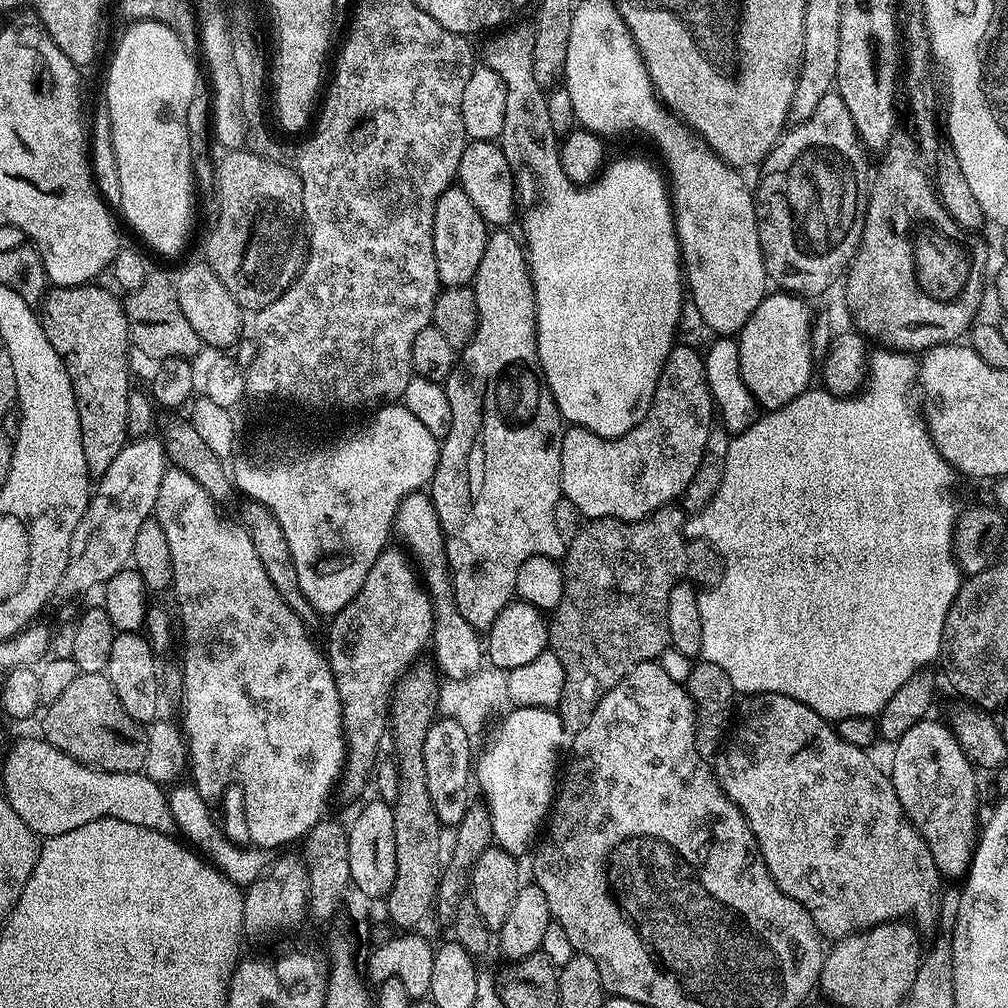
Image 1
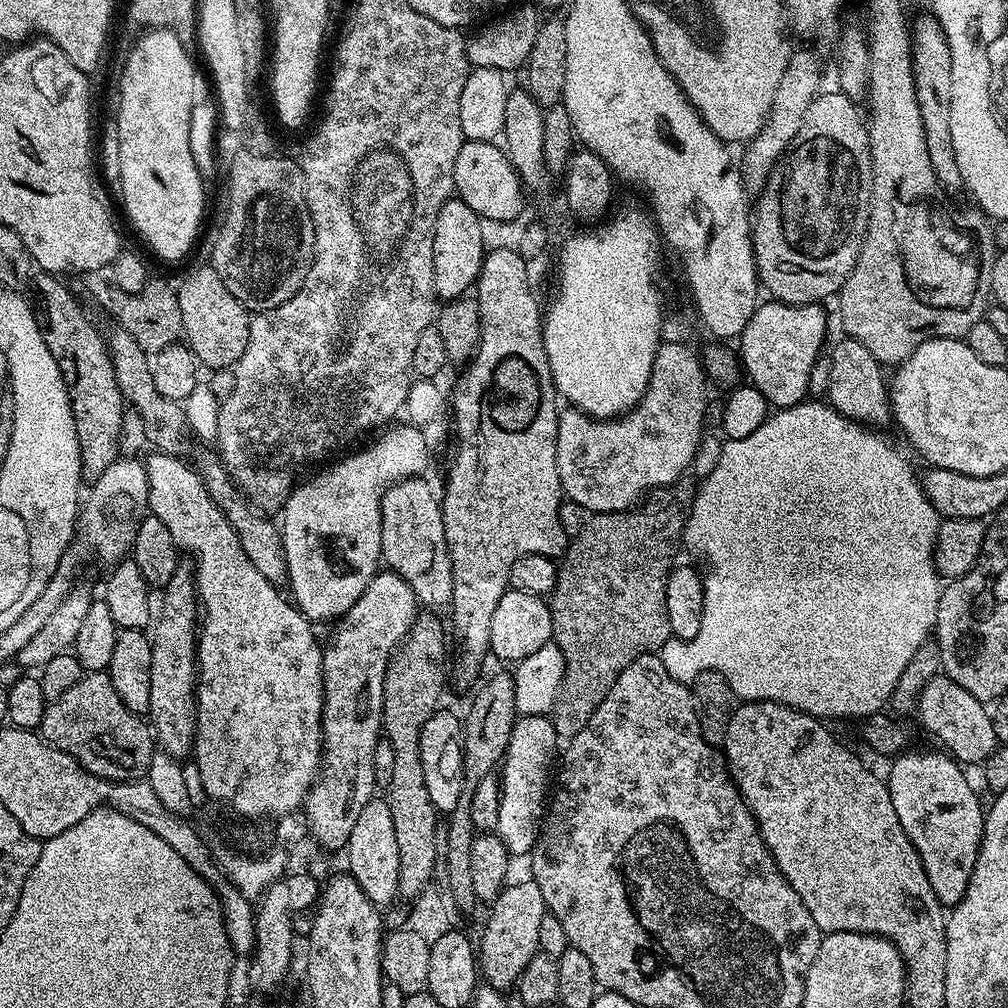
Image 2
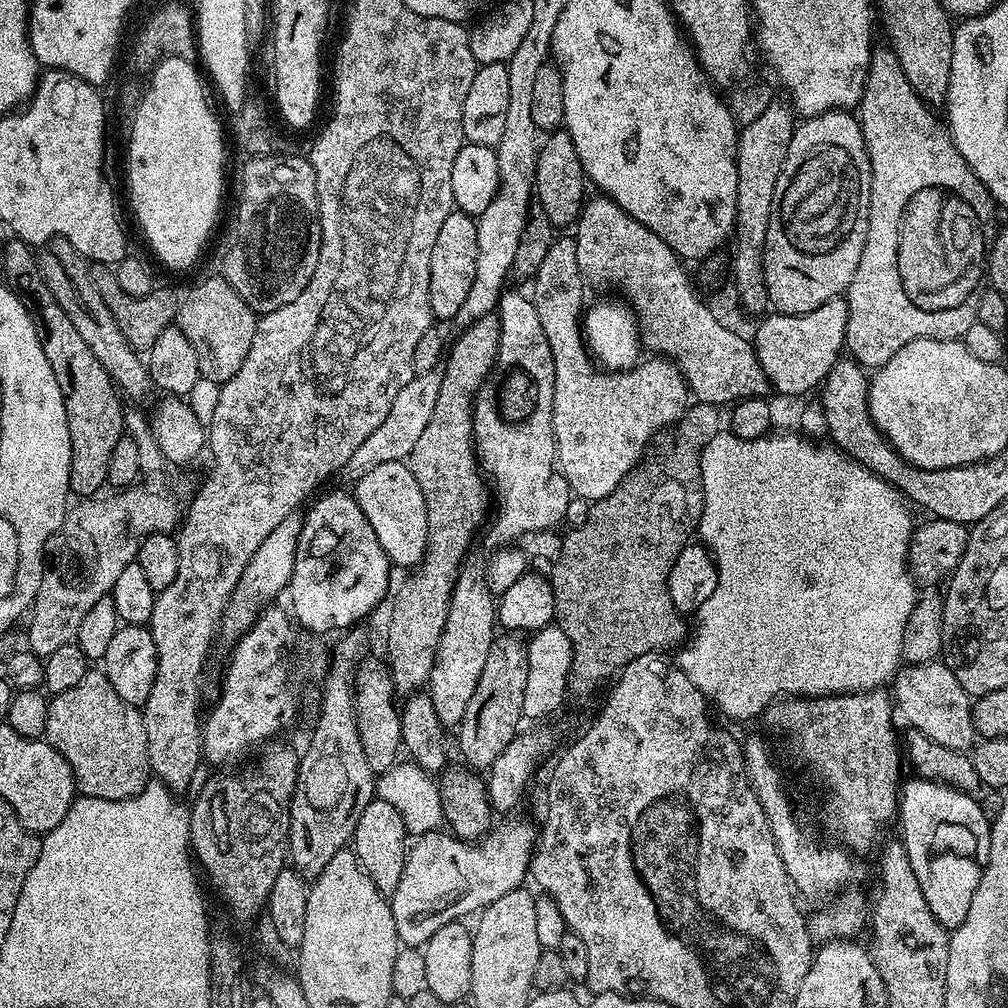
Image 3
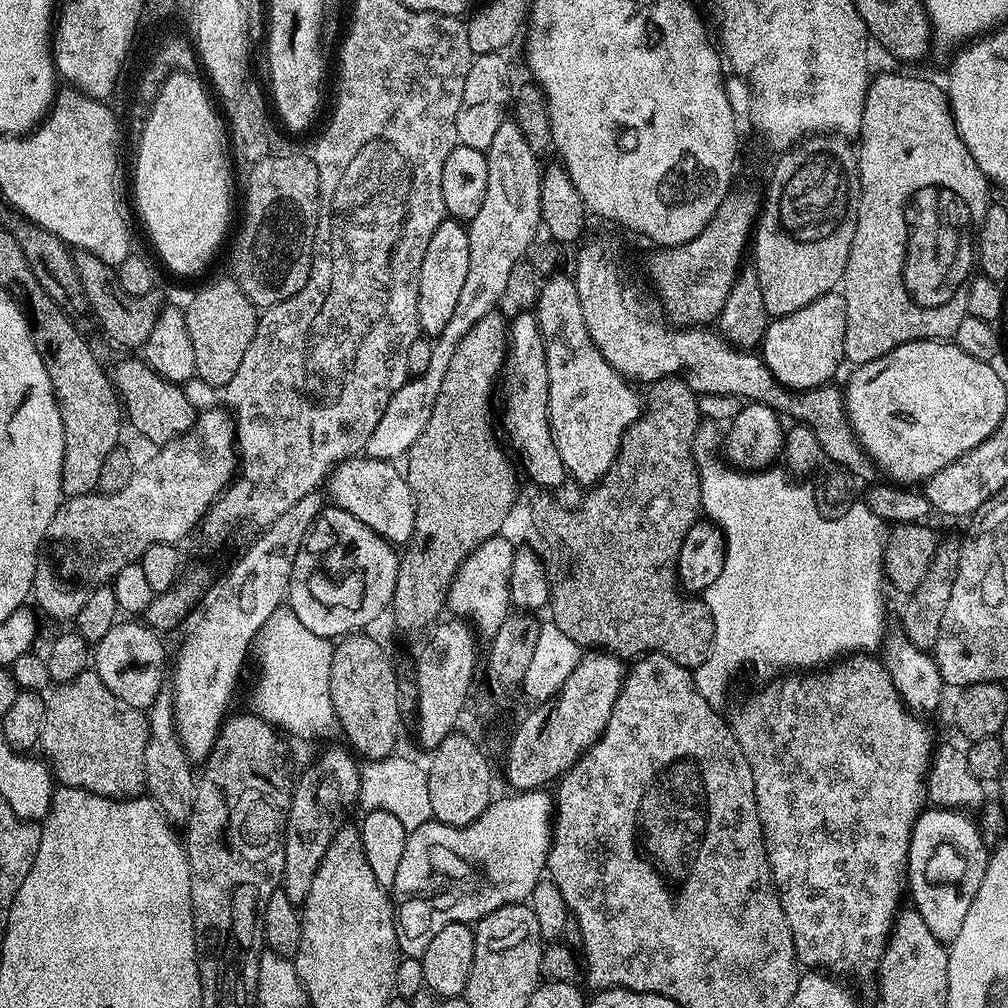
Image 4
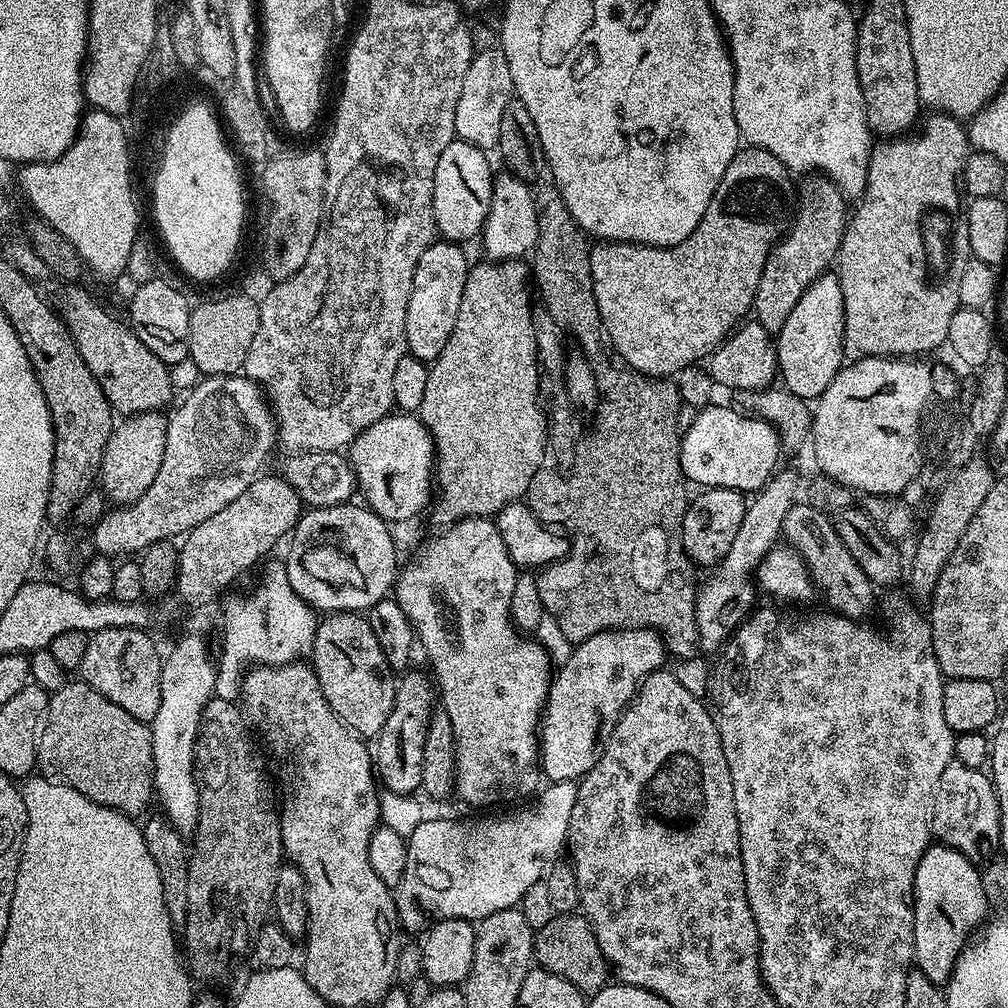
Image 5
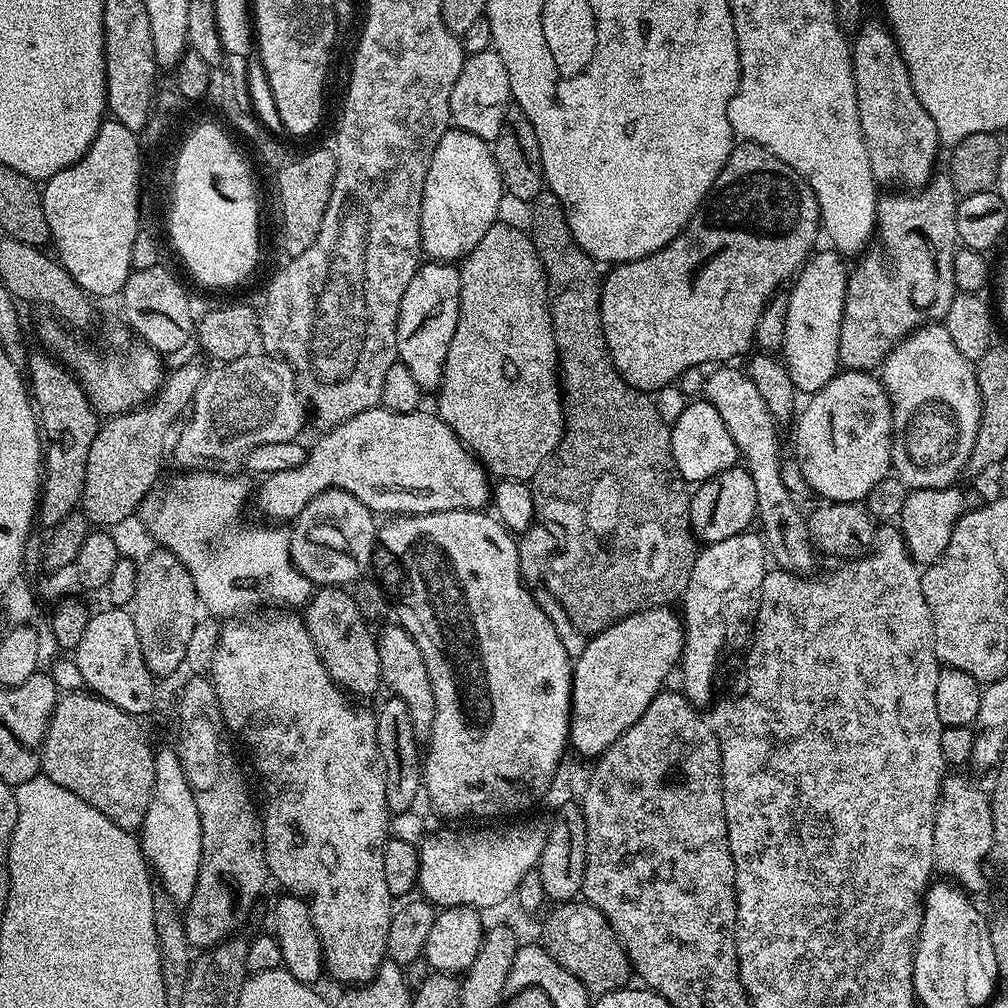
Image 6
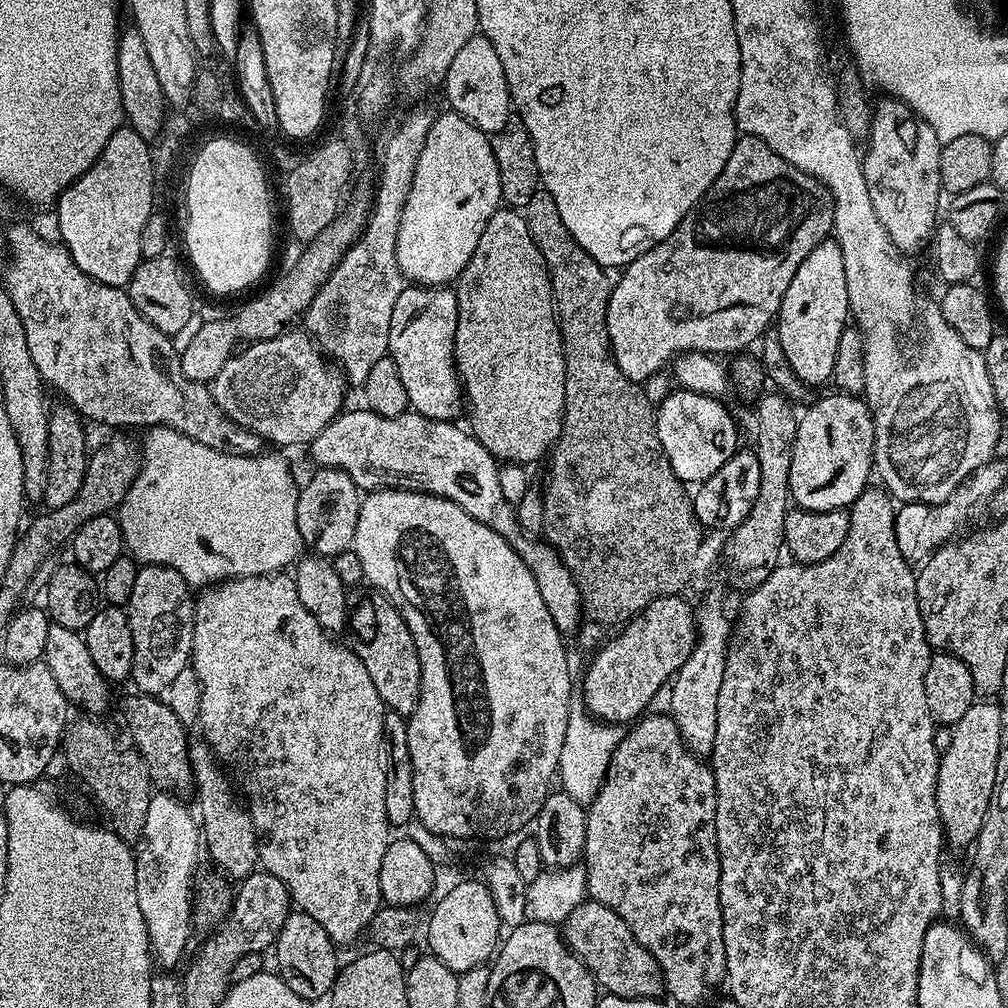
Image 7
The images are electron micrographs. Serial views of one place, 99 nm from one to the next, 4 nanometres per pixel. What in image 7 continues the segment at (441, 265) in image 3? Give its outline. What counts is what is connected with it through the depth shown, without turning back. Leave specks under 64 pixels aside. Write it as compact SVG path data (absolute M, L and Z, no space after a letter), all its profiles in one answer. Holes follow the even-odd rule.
M406 286L402 294L394 302L394 314L390 314L390 342L388 343L388 355L392 357L394 366L398 366L398 378L402 378L402 386L406 386L406 398L411 411L419 416L425 416L427 420L447 420L449 422L457 419L456 415L462 412L462 385L456 371L456 351L454 350L454 334L458 322L458 306L456 305L456 294L448 286Z

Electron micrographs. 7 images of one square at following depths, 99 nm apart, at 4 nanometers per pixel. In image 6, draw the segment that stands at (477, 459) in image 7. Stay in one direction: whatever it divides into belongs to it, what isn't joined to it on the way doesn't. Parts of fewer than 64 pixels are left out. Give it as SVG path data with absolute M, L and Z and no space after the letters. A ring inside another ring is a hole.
M383 406L354 414L337 428L329 428L324 436L305 455L304 461L294 470L278 470L278 474L264 482L260 493L255 493L254 500L260 503L260 512L264 516L273 516L273 521L291 522L318 494L328 488L340 488L343 492L354 494L362 506L374 514L395 514L398 516L417 516L446 510L483 509L490 500L490 476L483 464L465 448L464 444L446 426L439 415L427 416L424 410L415 412L392 412Z

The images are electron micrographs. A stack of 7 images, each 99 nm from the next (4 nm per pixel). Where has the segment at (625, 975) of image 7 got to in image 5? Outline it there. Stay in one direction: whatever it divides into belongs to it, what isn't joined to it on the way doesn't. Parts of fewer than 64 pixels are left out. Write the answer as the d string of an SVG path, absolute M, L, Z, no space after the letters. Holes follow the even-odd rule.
M583 914L555 915L546 926L535 929L534 960L539 967L569 980L585 994L595 994L610 982L608 960L598 946L592 923Z

